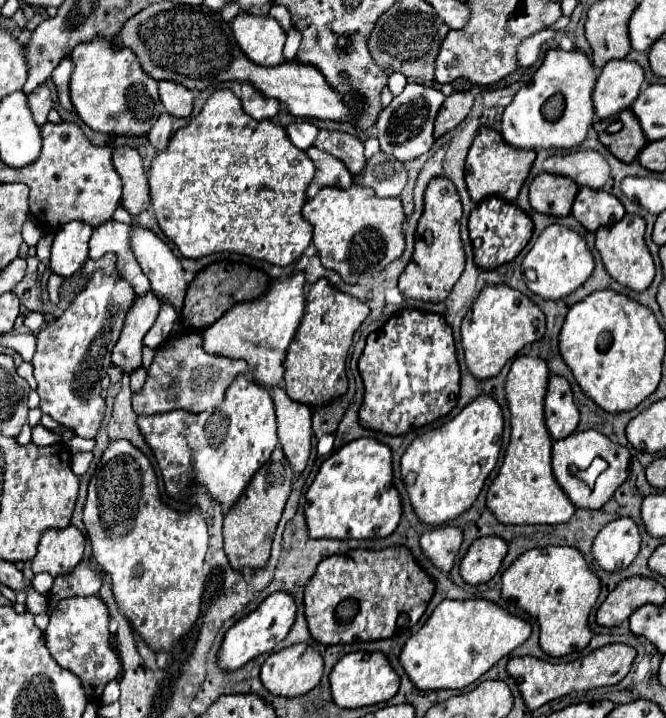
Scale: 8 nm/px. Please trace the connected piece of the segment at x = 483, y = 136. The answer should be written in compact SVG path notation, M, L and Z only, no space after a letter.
M482 129L478 133L478 139L474 139L470 147L470 155L466 157L464 181L470 199L474 203L480 203L486 197L500 197L512 203L518 197L522 183L530 173L534 157L536 157L534 151L514 151L514 147L506 147L506 143L502 143L500 139L500 133L496 133L494 129Z

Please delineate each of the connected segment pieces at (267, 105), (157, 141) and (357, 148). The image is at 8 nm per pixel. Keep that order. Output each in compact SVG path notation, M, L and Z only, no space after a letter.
M244 81L242 83L242 95L240 95L240 99L242 99L244 111L250 117L258 119L258 121L260 119L266 119L266 117L272 119L278 113L278 109L280 109L280 101L264 97L250 81Z
M162 113L156 123L152 125L150 133L148 133L148 139L150 143L156 147L156 149L164 149L168 139L170 139L170 133L172 133L172 117L168 113Z
M322 129L318 135L318 141L314 143L318 149L334 155L340 159L350 173L362 173L366 159L364 159L364 145L360 139L342 133L342 131L326 131Z

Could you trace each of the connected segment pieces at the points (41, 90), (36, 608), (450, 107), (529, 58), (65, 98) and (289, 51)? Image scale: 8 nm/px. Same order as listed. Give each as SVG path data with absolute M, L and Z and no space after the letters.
M40 85L36 87L30 95L28 95L28 105L32 109L32 115L34 115L34 121L38 125L44 125L46 119L48 119L48 111L52 107L52 99L50 99L50 89L46 85Z
M28 587L24 593L26 593L26 607L28 607L34 615L44 613L44 611L48 609L48 599L46 599L46 595L34 591L32 587Z
M458 91L446 97L434 123L434 137L438 139L446 131L454 129L470 113L472 105L474 105L474 95L470 91Z
M546 29L546 31L540 31L538 35L532 35L530 39L522 41L522 43L518 45L518 63L520 63L522 67L530 67L530 65L534 65L534 61L538 59L540 47L542 47L544 43L552 41L554 35L556 35L554 29Z
M64 57L60 63L58 63L58 67L54 69L54 73L52 73L52 81L54 81L54 85L56 85L56 89L58 89L58 99L60 99L60 105L64 107L64 109L72 109L72 101L70 101L70 75L72 75L72 71L74 71L74 63L72 63L72 59L70 57Z
M292 29L292 31L288 33L286 45L284 45L284 57L286 57L286 61L294 61L294 57L296 57L296 51L298 51L298 45L300 45L300 39L302 39L300 31Z

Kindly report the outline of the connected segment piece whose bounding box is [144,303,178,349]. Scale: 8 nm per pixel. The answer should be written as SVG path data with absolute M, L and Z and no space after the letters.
M162 303L162 309L160 309L156 323L152 325L152 329L144 337L144 345L158 349L160 343L170 335L172 327L176 325L176 319L178 319L178 313L174 311L174 307L170 307L170 303Z

